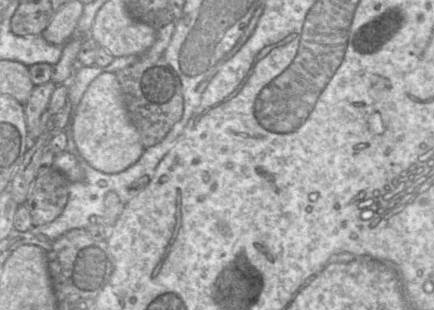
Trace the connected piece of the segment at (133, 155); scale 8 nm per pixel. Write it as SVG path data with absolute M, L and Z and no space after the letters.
M102 73L89 84L74 108L71 131L80 155L91 167L103 173L124 171L138 161L145 149L127 112L115 73Z

